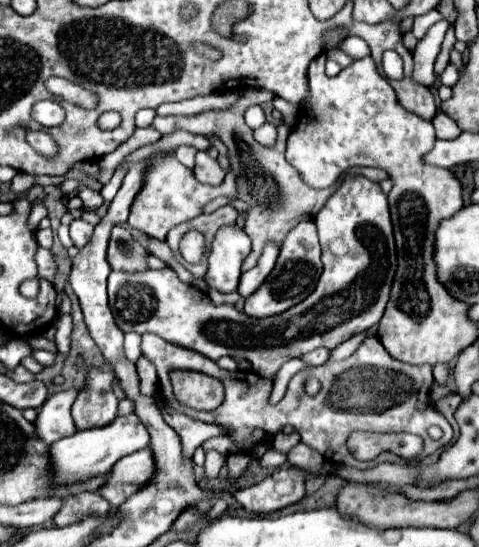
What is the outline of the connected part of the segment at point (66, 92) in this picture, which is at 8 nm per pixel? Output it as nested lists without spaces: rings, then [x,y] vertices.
[[[50,78],[46,82],[46,88],[52,94],[56,94],[56,96],[60,96],[60,98],[72,102],[72,104],[78,104],[82,108],[94,108],[96,106],[96,96],[92,92],[88,92],[82,86],[78,86],[74,82],[68,82],[64,78]]]

